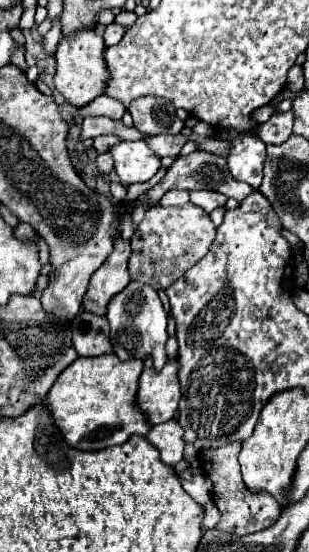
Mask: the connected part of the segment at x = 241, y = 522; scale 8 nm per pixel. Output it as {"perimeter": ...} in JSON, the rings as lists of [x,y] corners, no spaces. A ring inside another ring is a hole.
{"perimeter":[[[232,442],[230,446],[220,446],[216,450],[202,450],[198,454],[198,460],[200,460],[202,470],[208,474],[208,478],[214,484],[212,500],[218,506],[220,516],[222,516],[216,528],[222,532],[230,532],[230,534],[252,534],[252,532],[270,528],[278,520],[282,508],[274,496],[262,490],[260,492],[246,490],[246,484],[242,482],[242,476],[240,476],[238,452],[240,452],[240,444]],[[240,530],[250,530],[250,532],[240,532]]]}

